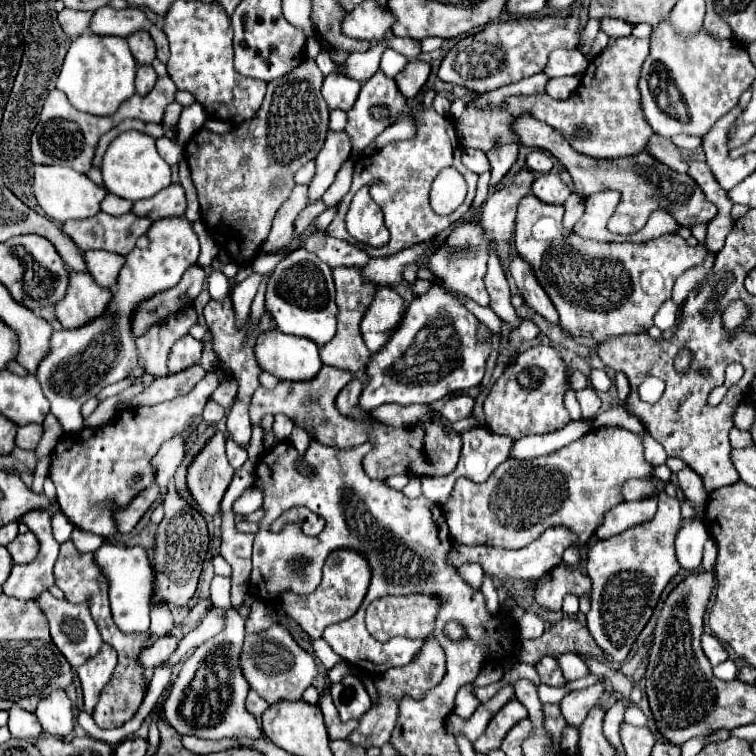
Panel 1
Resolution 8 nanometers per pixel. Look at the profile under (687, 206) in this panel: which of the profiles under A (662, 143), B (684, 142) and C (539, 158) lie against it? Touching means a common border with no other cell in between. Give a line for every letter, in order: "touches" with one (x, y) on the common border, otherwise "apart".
A: touches (664, 163)
B: apart
C: touches (543, 150)

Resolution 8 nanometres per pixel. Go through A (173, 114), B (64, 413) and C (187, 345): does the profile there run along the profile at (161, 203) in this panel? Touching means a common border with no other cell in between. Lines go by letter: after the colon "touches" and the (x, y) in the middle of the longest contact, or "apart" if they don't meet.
A: apart
B: touches (168, 218)
C: apart

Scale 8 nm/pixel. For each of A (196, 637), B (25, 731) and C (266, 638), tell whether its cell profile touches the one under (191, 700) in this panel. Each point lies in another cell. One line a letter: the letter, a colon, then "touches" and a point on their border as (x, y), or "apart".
A: touches (223, 628)
B: apart
C: touches (241, 665)

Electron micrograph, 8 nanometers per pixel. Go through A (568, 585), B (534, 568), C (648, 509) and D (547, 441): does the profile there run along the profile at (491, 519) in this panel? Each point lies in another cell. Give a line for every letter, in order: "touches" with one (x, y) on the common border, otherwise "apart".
A: touches (570, 566)
B: touches (529, 542)
C: touches (604, 515)
D: touches (560, 447)

